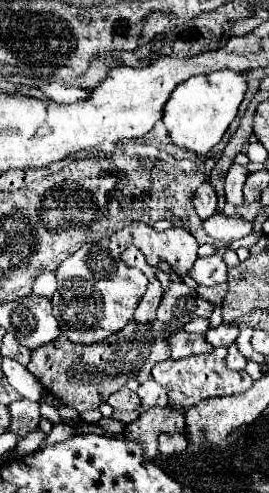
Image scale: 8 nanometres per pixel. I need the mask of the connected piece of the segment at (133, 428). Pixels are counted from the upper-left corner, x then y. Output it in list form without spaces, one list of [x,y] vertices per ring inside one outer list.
[[[152,406],[140,414],[138,420],[128,424],[128,438],[142,444],[144,454],[154,458],[158,454],[156,438],[160,434],[182,434],[188,440],[186,432],[186,410],[174,406]]]

